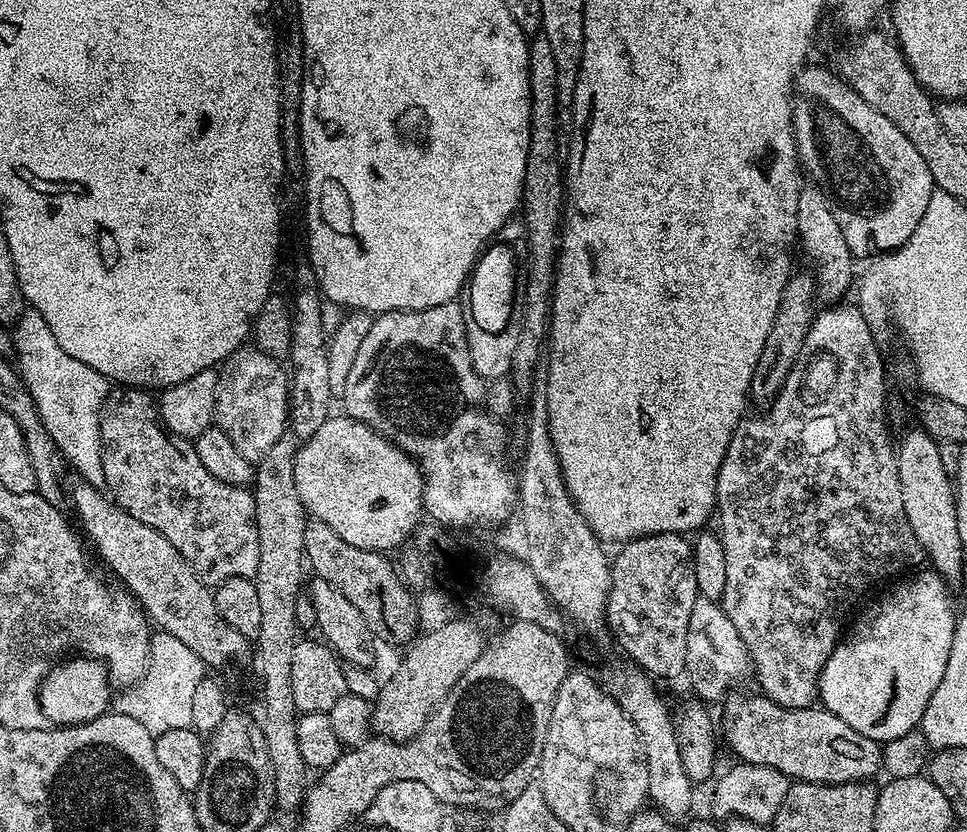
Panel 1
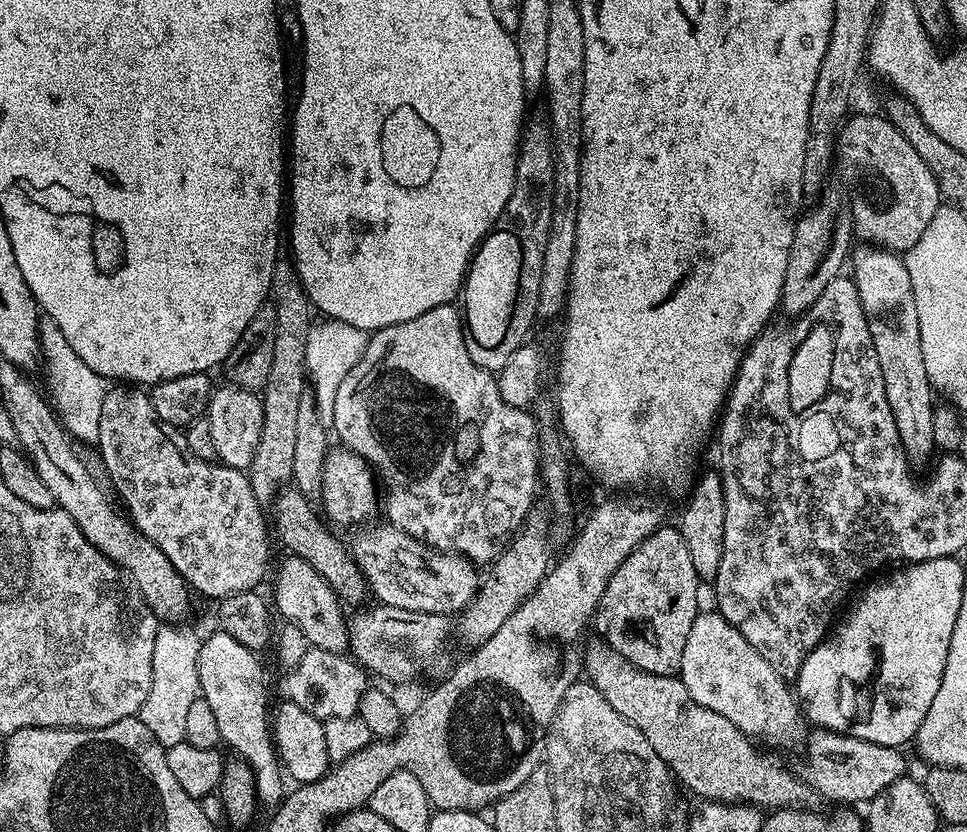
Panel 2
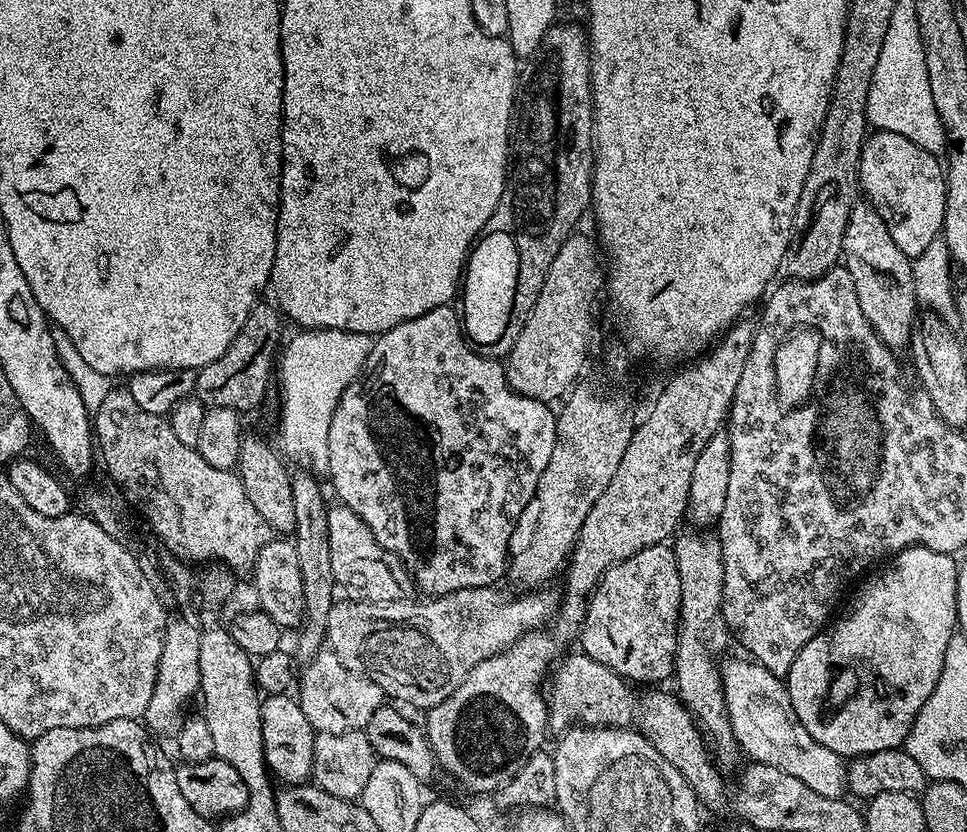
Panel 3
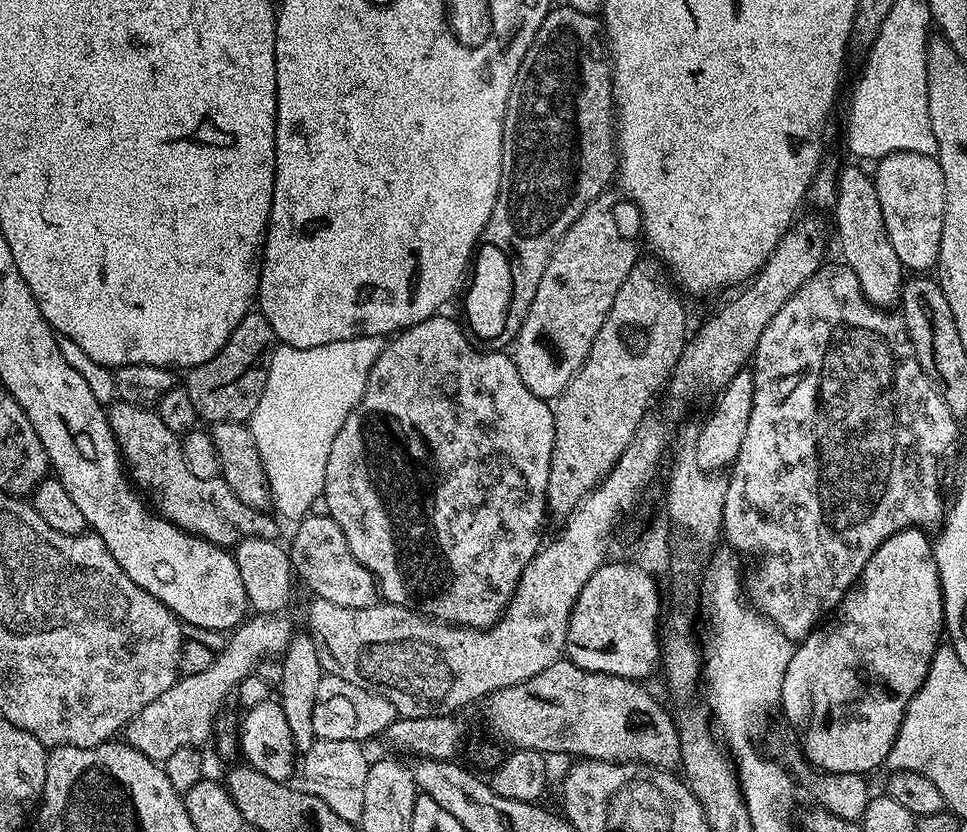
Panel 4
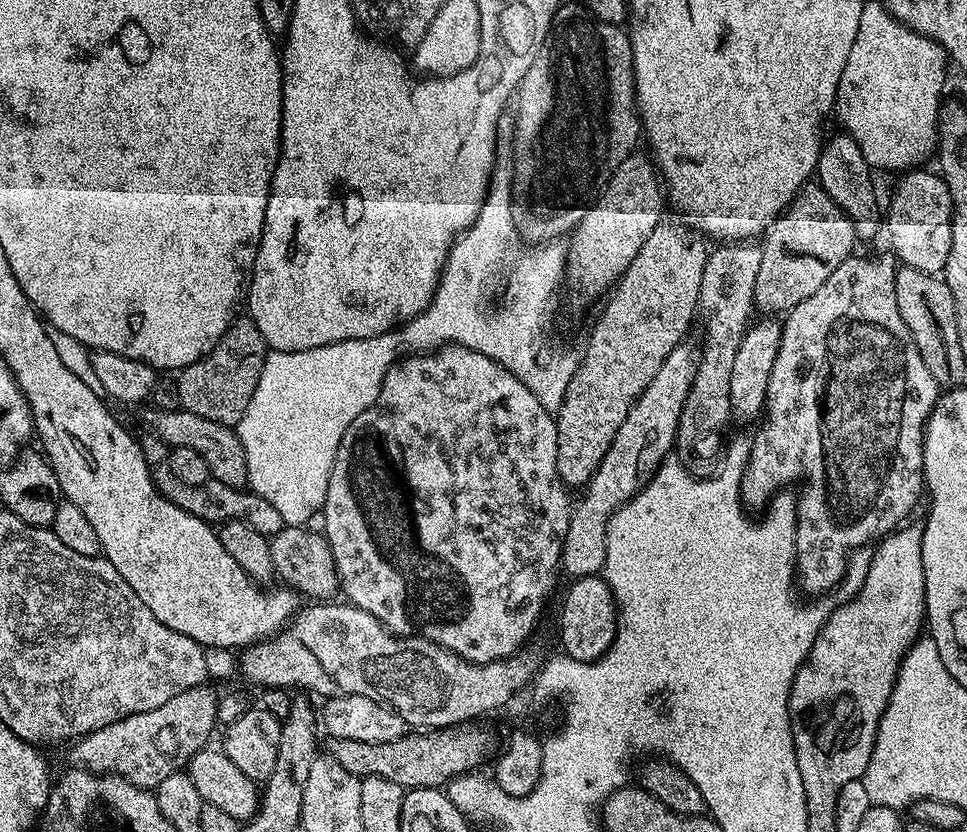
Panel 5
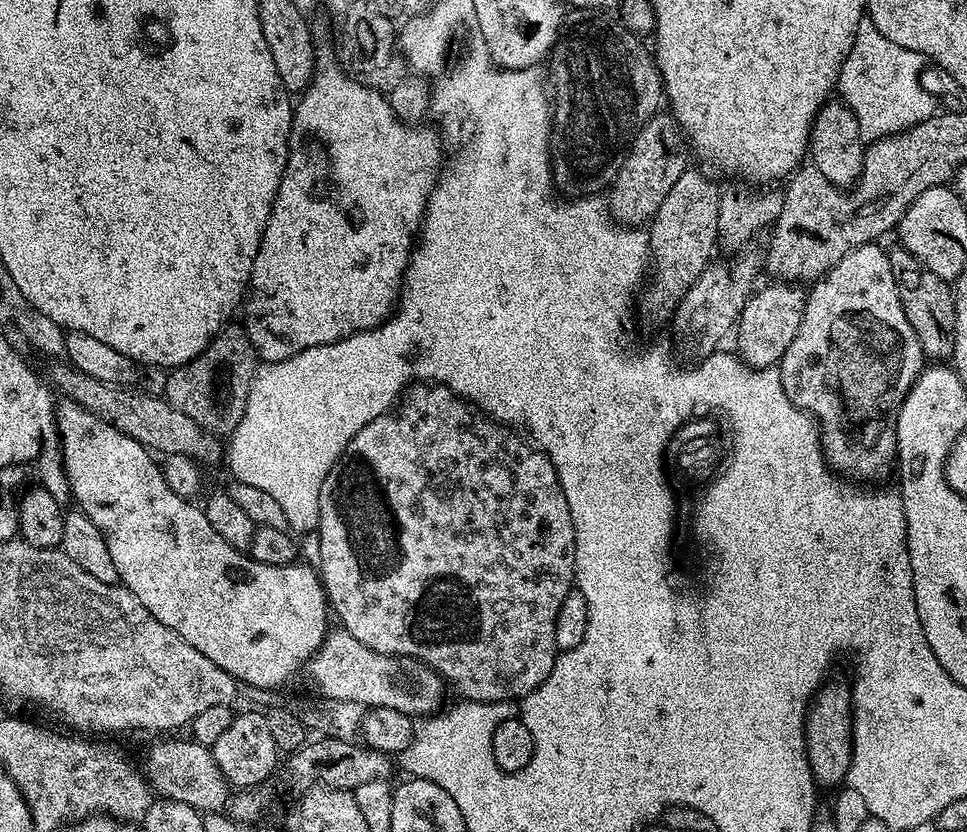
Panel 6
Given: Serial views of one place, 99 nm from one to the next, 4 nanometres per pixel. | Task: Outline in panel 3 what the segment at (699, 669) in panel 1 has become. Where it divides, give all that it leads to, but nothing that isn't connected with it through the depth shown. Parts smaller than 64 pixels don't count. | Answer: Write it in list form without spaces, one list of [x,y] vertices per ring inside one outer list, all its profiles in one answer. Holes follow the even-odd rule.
[[[744,660],[725,661],[721,665],[727,714],[741,751],[755,763],[777,766],[786,770],[786,774],[794,774],[798,782],[810,786],[822,798],[841,799],[848,787],[848,769],[843,757],[810,737],[794,712],[788,687],[781,677],[770,674],[760,664]]]

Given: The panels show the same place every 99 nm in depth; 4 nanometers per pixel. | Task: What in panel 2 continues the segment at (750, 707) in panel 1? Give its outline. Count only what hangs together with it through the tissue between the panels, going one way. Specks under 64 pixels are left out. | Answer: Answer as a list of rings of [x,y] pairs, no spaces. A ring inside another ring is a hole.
[[[816,730],[807,741],[808,765],[802,771],[803,779],[817,797],[833,800],[836,806],[860,806],[886,790],[904,772],[904,752],[899,748],[878,746],[874,742],[843,736],[841,732]]]

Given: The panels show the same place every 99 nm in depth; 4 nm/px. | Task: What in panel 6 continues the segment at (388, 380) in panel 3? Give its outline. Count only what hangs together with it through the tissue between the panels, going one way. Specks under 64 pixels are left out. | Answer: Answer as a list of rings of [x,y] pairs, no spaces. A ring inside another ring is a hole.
[[[416,382],[411,385],[401,395],[398,403],[393,407],[391,412],[384,412],[378,418],[374,418],[366,426],[362,426],[362,430],[358,430],[358,434],[354,434],[354,438],[350,438],[350,442],[346,446],[346,450],[342,450],[342,454],[334,462],[334,466],[330,470],[330,474],[326,474],[326,478],[322,482],[322,490],[320,491],[320,503],[318,505],[318,532],[320,528],[320,564],[318,563],[318,575],[320,581],[324,584],[324,597],[328,599],[328,606],[333,617],[338,619],[339,627],[345,628],[350,634],[354,634],[354,638],[358,638],[358,642],[362,642],[362,646],[370,646],[370,650],[374,650],[378,654],[386,654],[387,656],[399,656],[410,660],[418,660],[436,672],[440,679],[447,682],[457,692],[460,698],[467,700],[475,700],[478,703],[488,703],[496,706],[499,700],[516,700],[528,696],[535,688],[540,687],[540,683],[550,674],[550,670],[554,666],[558,649],[556,647],[556,619],[558,618],[558,610],[562,606],[562,602],[566,598],[566,594],[573,591],[574,581],[576,578],[576,531],[572,525],[570,518],[570,510],[568,503],[564,497],[564,491],[560,488],[558,482],[558,474],[554,470],[554,466],[548,460],[547,456],[540,451],[539,448],[533,446],[527,439],[519,440],[515,436],[511,427],[505,426],[492,419],[491,416],[485,416],[483,412],[477,410],[468,401],[455,396],[445,384],[433,384],[431,382]]]

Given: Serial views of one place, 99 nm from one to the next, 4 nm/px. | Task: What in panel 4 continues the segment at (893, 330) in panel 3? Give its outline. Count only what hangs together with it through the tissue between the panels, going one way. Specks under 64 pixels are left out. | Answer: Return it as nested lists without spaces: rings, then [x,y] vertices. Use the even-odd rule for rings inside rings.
[[[852,164],[849,168],[841,167],[836,178],[836,236],[840,239],[840,252],[843,263],[858,278],[858,284],[864,297],[885,310],[893,307],[900,298],[900,289],[906,279],[906,269],[901,264],[898,254],[894,254],[894,246],[890,246],[890,238],[886,234],[886,226],[882,218],[882,202],[878,202],[876,181]]]

